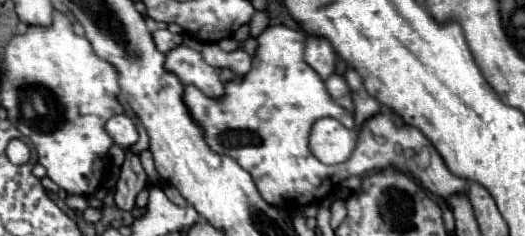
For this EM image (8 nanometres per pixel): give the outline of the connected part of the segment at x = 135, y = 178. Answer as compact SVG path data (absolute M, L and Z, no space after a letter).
M125 148L125 162L121 166L121 178L117 182L117 192L115 192L117 206L123 210L133 210L135 198L139 190L143 190L145 182L147 182L147 174L141 166L139 154Z

